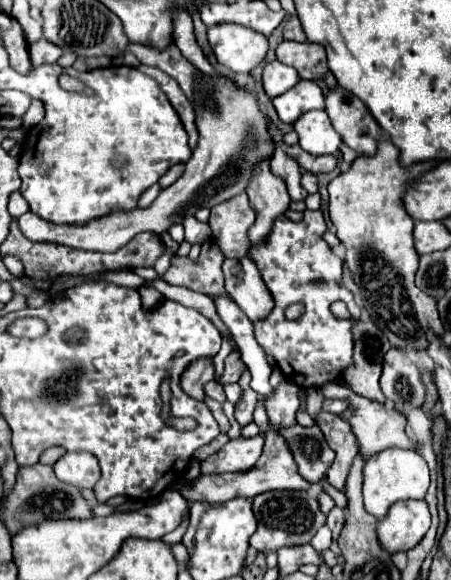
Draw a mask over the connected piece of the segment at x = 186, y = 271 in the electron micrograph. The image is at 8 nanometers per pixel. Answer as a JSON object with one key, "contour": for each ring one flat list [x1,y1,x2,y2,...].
{"contour":[[210,241,202,245,202,253,198,261,190,257,172,257,170,271,166,271,166,283,188,287,192,291,204,293,212,299,226,295,224,291,224,275,222,275,222,255,220,247]]}

